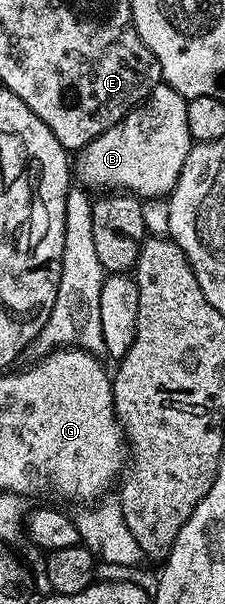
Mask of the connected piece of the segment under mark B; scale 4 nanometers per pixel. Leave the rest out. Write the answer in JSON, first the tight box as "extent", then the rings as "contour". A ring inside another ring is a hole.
{"extent":[77,83,192,200],"contour":[[[157,83],[145,101],[77,152],[77,182],[86,189],[95,187],[98,193],[129,193],[143,200],[169,196],[192,146],[187,102],[167,83]]]}

